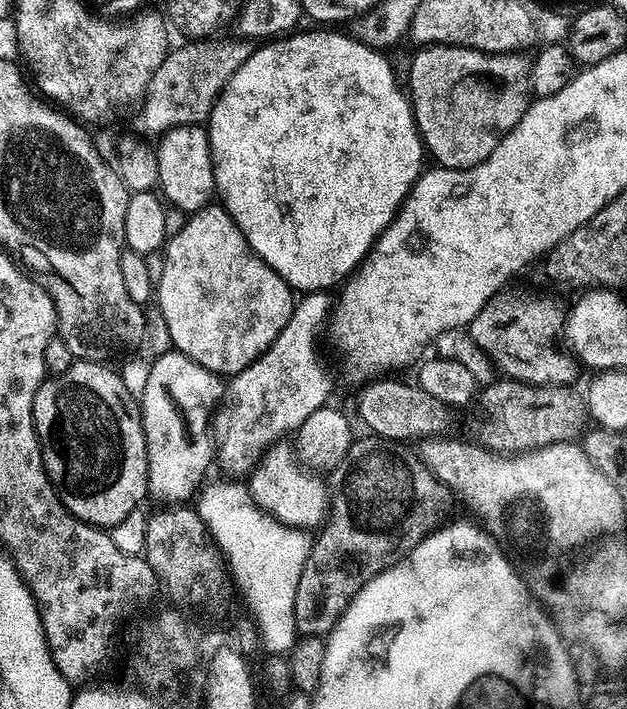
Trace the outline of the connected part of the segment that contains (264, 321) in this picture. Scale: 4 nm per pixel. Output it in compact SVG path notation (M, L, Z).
M219 203L199 208L185 220L188 221L177 232L175 229L171 233L163 249L164 269L158 272L154 300L162 318L166 318L172 348L198 362L198 366L231 378L250 366L282 334L286 322L290 322L294 290L249 246L234 218Z

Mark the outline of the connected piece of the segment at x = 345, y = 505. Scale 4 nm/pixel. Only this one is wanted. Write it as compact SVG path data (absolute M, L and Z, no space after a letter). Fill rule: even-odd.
M364 434L361 440L360 437L353 439L350 450L346 450L346 458L342 458L342 462L338 462L336 469L330 473L330 479L326 484L326 515L315 533L312 549L306 558L306 566L302 570L302 578L298 578L298 594L294 594L294 614L296 615L296 627L301 633L308 636L324 636L331 632L333 626L338 622L338 618L344 613L348 601L352 600L354 594L366 582L370 582L370 578L374 578L382 570L391 568L393 564L403 560L410 550L414 550L414 546L421 544L431 532L436 531L445 523L446 517L444 515L448 512L449 489L446 484L446 489L444 489L443 483L445 484L445 481L441 477L434 475L431 468L421 460L419 451L407 443L398 440L387 440L381 436L371 434Z

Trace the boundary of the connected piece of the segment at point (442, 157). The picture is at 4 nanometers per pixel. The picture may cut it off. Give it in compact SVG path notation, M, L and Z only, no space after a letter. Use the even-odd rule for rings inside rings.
M434 44L424 46L419 49L420 53L412 60L412 65L408 68L408 88L410 93L410 103L412 106L412 114L416 117L416 126L420 133L420 139L426 149L427 155L432 156L437 165L441 168L473 168L484 161L485 155L494 150L494 146L498 146L498 142L503 136L515 126L522 118L522 114L526 114L530 103L529 93L532 91L532 83L530 82L530 74L532 73L532 60L524 57L523 51L514 52L479 52L477 48L461 48L459 46L449 46L447 44ZM448 132L452 135L452 148L456 152L448 152Z

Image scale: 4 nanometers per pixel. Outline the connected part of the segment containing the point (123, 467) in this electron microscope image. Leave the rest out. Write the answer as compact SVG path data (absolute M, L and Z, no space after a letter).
M76 360L61 376L52 376L45 379L36 391L34 406L32 407L32 421L36 423L36 436L40 439L40 453L44 469L48 475L48 480L56 487L56 492L60 496L61 502L72 511L82 522L93 524L96 528L112 530L115 524L120 524L143 500L148 496L148 455L146 454L146 438L144 437L144 427L140 421L140 405L137 397L126 390L122 382L119 371L107 363L95 364L93 360Z

